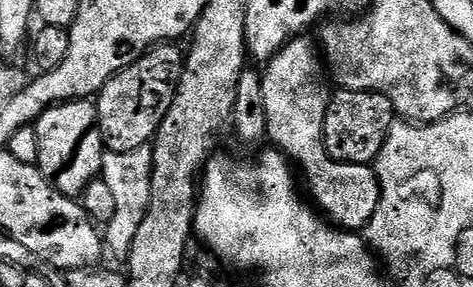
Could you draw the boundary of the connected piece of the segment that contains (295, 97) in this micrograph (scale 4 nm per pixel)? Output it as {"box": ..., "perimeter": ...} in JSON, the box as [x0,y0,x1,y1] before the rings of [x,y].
{"box":[262,36,380,232],"perimeter":[[[297,36],[263,67],[262,97],[266,99],[268,125],[266,138],[298,167],[306,190],[308,185],[310,198],[312,193],[315,209],[340,229],[360,232],[367,227],[380,203],[380,181],[371,165],[335,162],[326,152],[324,121],[330,97],[330,78],[314,42],[313,46],[308,36]]]}

